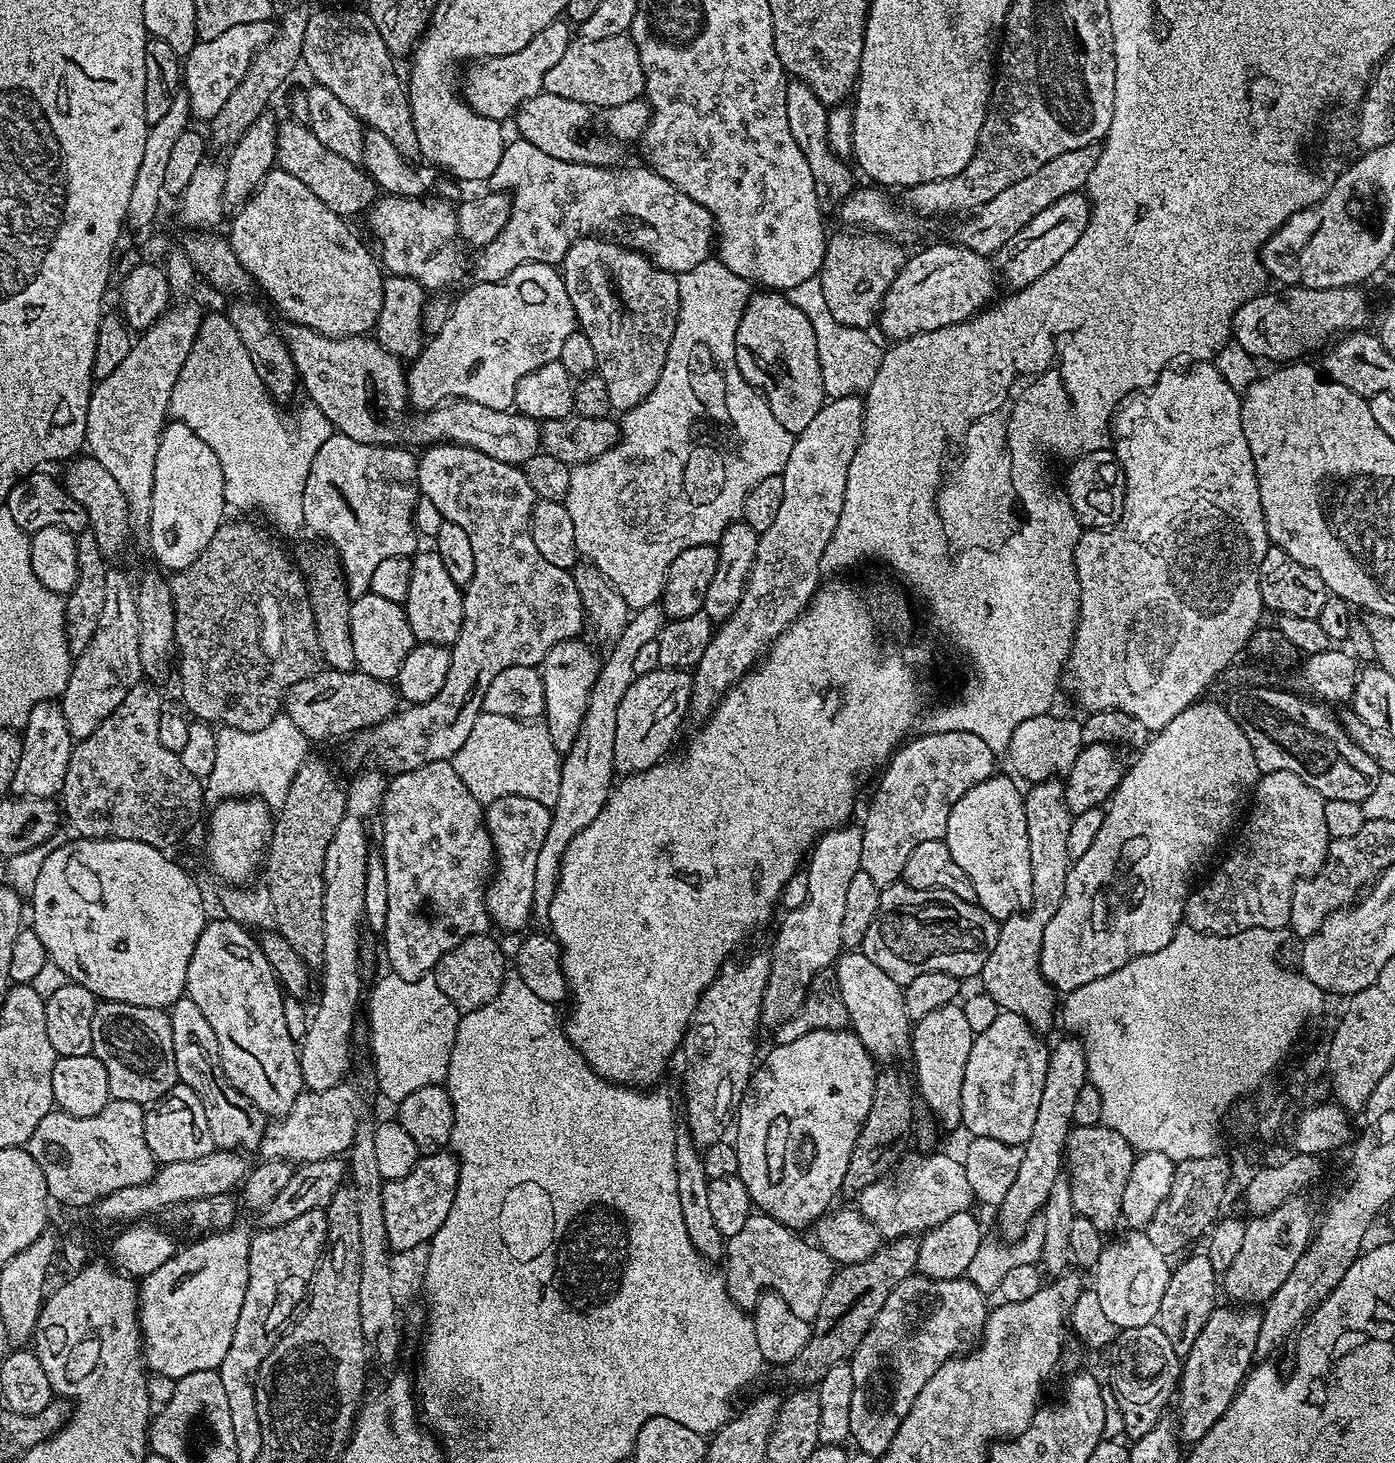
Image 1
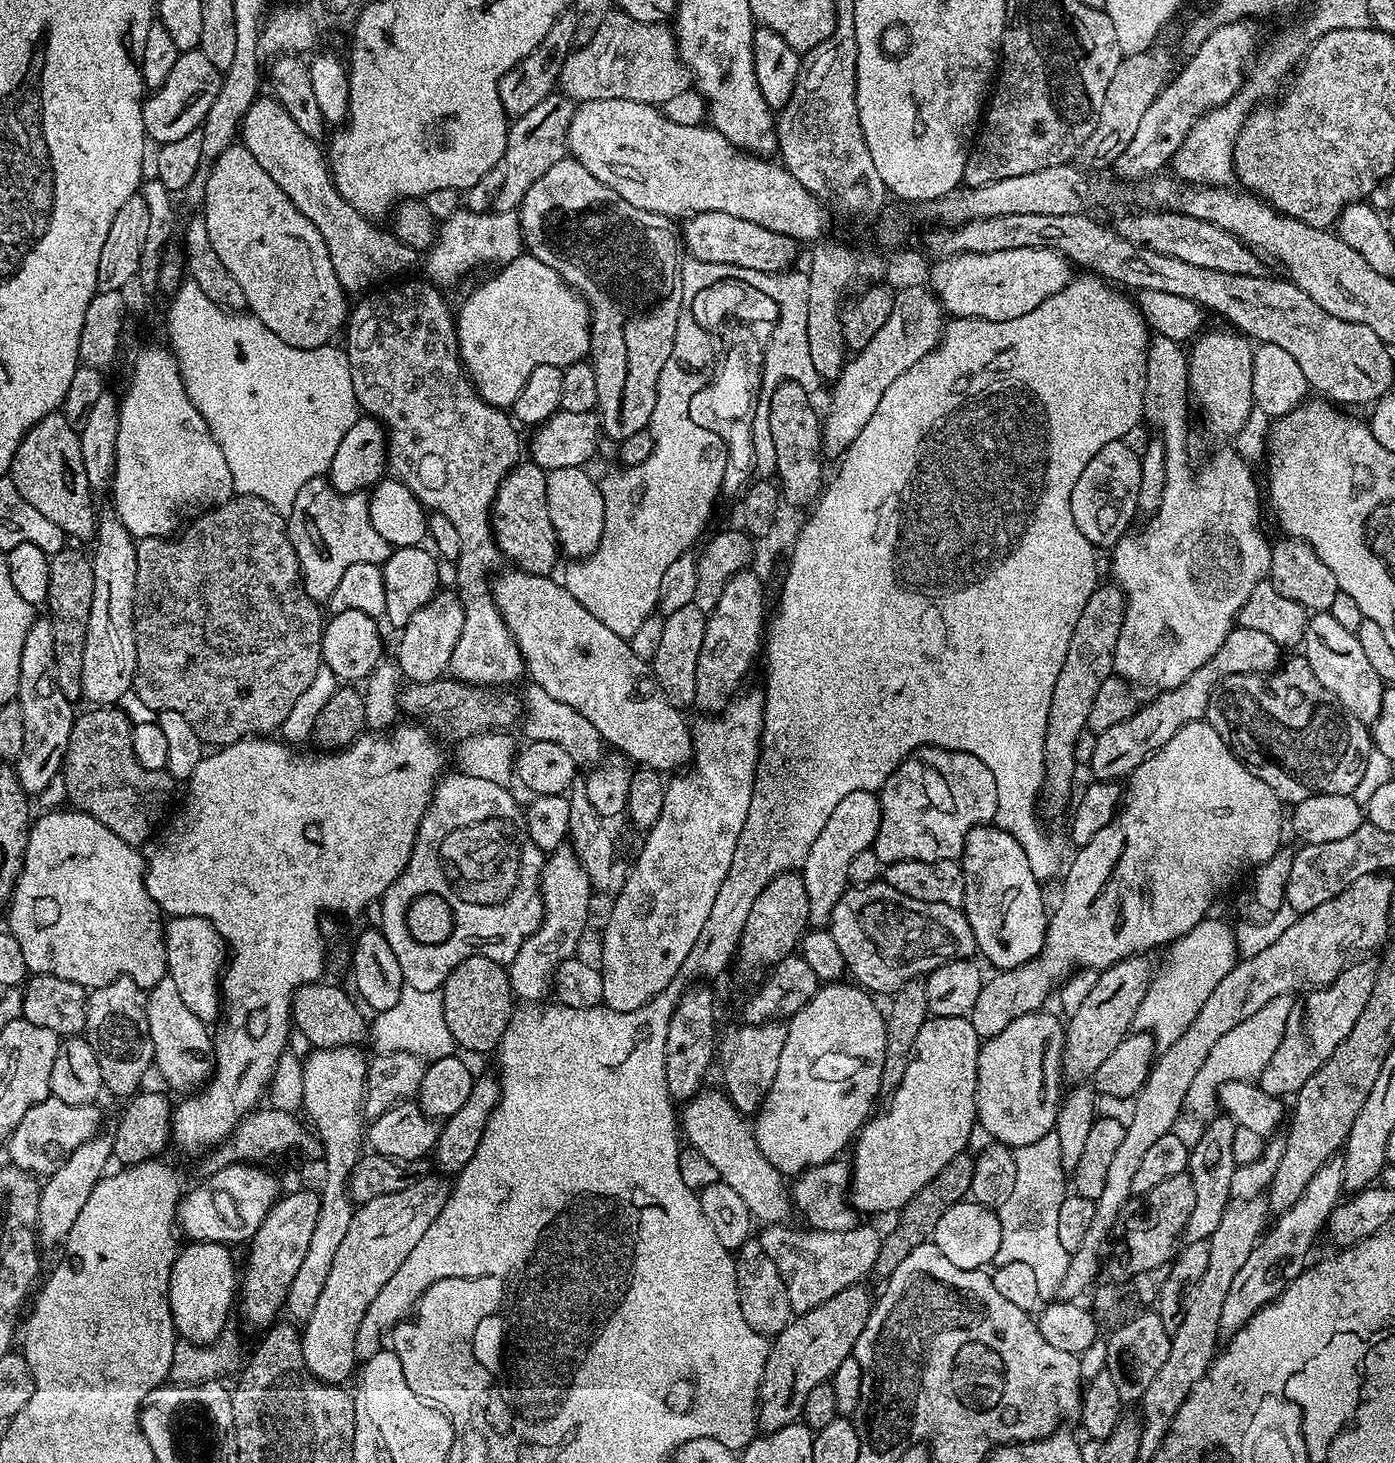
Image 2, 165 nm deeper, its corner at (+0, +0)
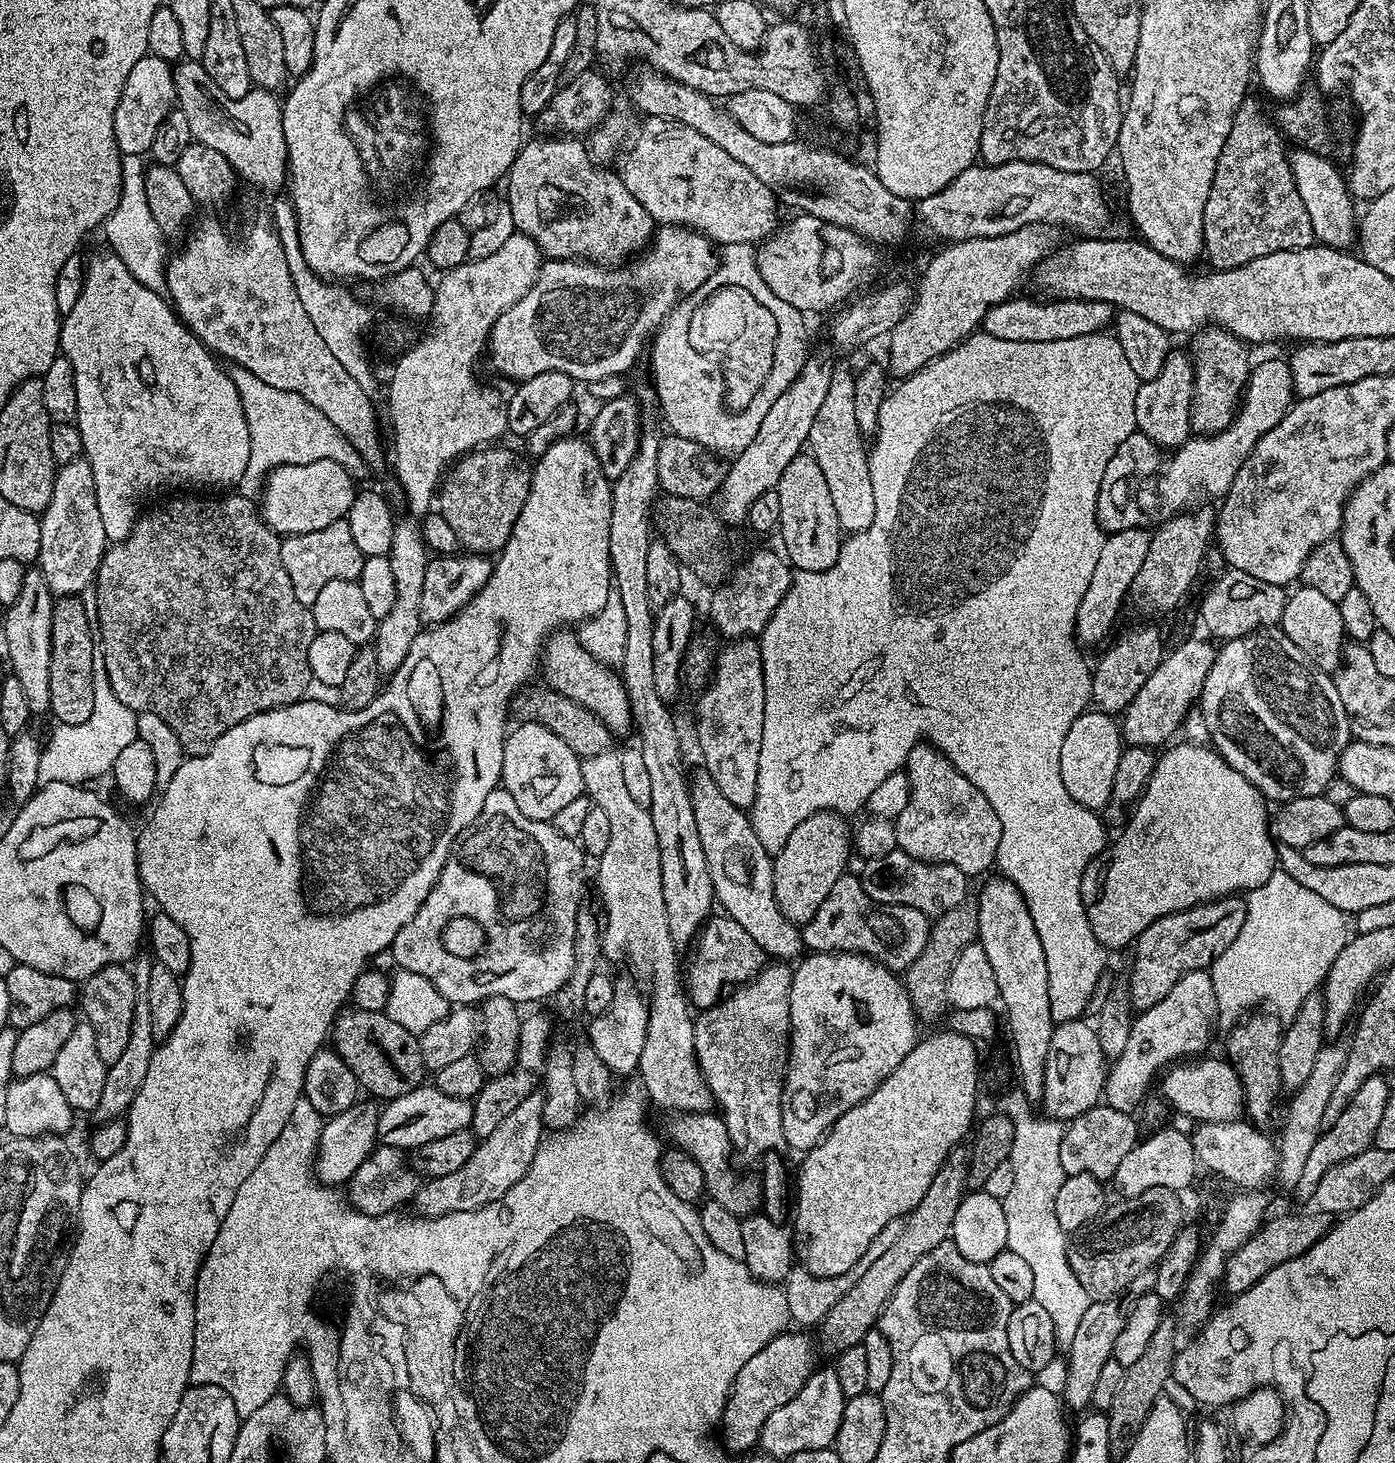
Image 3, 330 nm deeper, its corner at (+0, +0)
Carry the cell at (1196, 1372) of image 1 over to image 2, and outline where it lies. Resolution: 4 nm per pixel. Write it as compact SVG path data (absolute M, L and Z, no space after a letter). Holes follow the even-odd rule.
M1337 1154L1324 1163L1314 1178L1310 1178L1306 1190L1302 1190L1302 1198L1298 1198L1290 1210L1279 1213L1275 1217L1276 1221L1271 1221L1254 1250L1250 1250L1250 1258L1246 1258L1238 1274L1234 1274L1234 1283L1226 1294L1226 1302L1222 1302L1221 1333L1231 1334L1246 1326L1246 1322L1250 1322L1258 1310L1266 1307L1271 1300L1277 1300L1282 1290L1286 1290L1286 1286L1290 1286L1290 1282L1294 1282L1294 1278L1298 1278L1298 1274L1309 1267L1308 1255L1316 1244L1316 1238L1325 1229L1330 1214L1341 1203L1340 1192L1344 1191L1344 1158Z

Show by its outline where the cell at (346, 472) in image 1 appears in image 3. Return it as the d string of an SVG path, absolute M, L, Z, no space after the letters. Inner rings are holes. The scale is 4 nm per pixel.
M347 519L335 520L330 526L322 526L322 530L310 530L308 534L285 536L280 541L280 549L282 566L286 566L286 574L290 574L290 586L294 586L294 598L309 606L314 598L318 598L318 590L322 590L326 582L359 581L364 565L365 556L360 553L358 546L354 546L354 538L350 538Z

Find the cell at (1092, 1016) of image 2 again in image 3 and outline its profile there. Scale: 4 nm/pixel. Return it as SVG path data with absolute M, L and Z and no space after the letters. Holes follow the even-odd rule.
M1239 895L1221 896L1219 900L1208 900L1204 904L1195 904L1193 908L1187 908L1181 912L1175 912L1169 916L1158 918L1134 941L1136 948L1136 957L1132 960L1132 973L1128 976L1126 989L1128 998L1131 1001L1131 1007L1137 1013L1150 1010L1155 1003L1161 1002L1162 998L1169 994L1174 984L1184 975L1191 971L1208 970L1212 963L1236 938L1240 929L1242 929L1243 919L1246 918L1246 906L1244 900Z

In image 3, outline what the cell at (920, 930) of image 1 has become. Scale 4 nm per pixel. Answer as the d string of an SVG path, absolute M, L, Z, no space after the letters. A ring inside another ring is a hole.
M845 874L834 882L834 890L830 890L826 902L818 906L818 914L802 925L802 935L809 953L859 952L900 974L922 954L929 927L930 918L922 914L922 910L914 910L914 906L875 904L866 890L862 890L859 875Z

